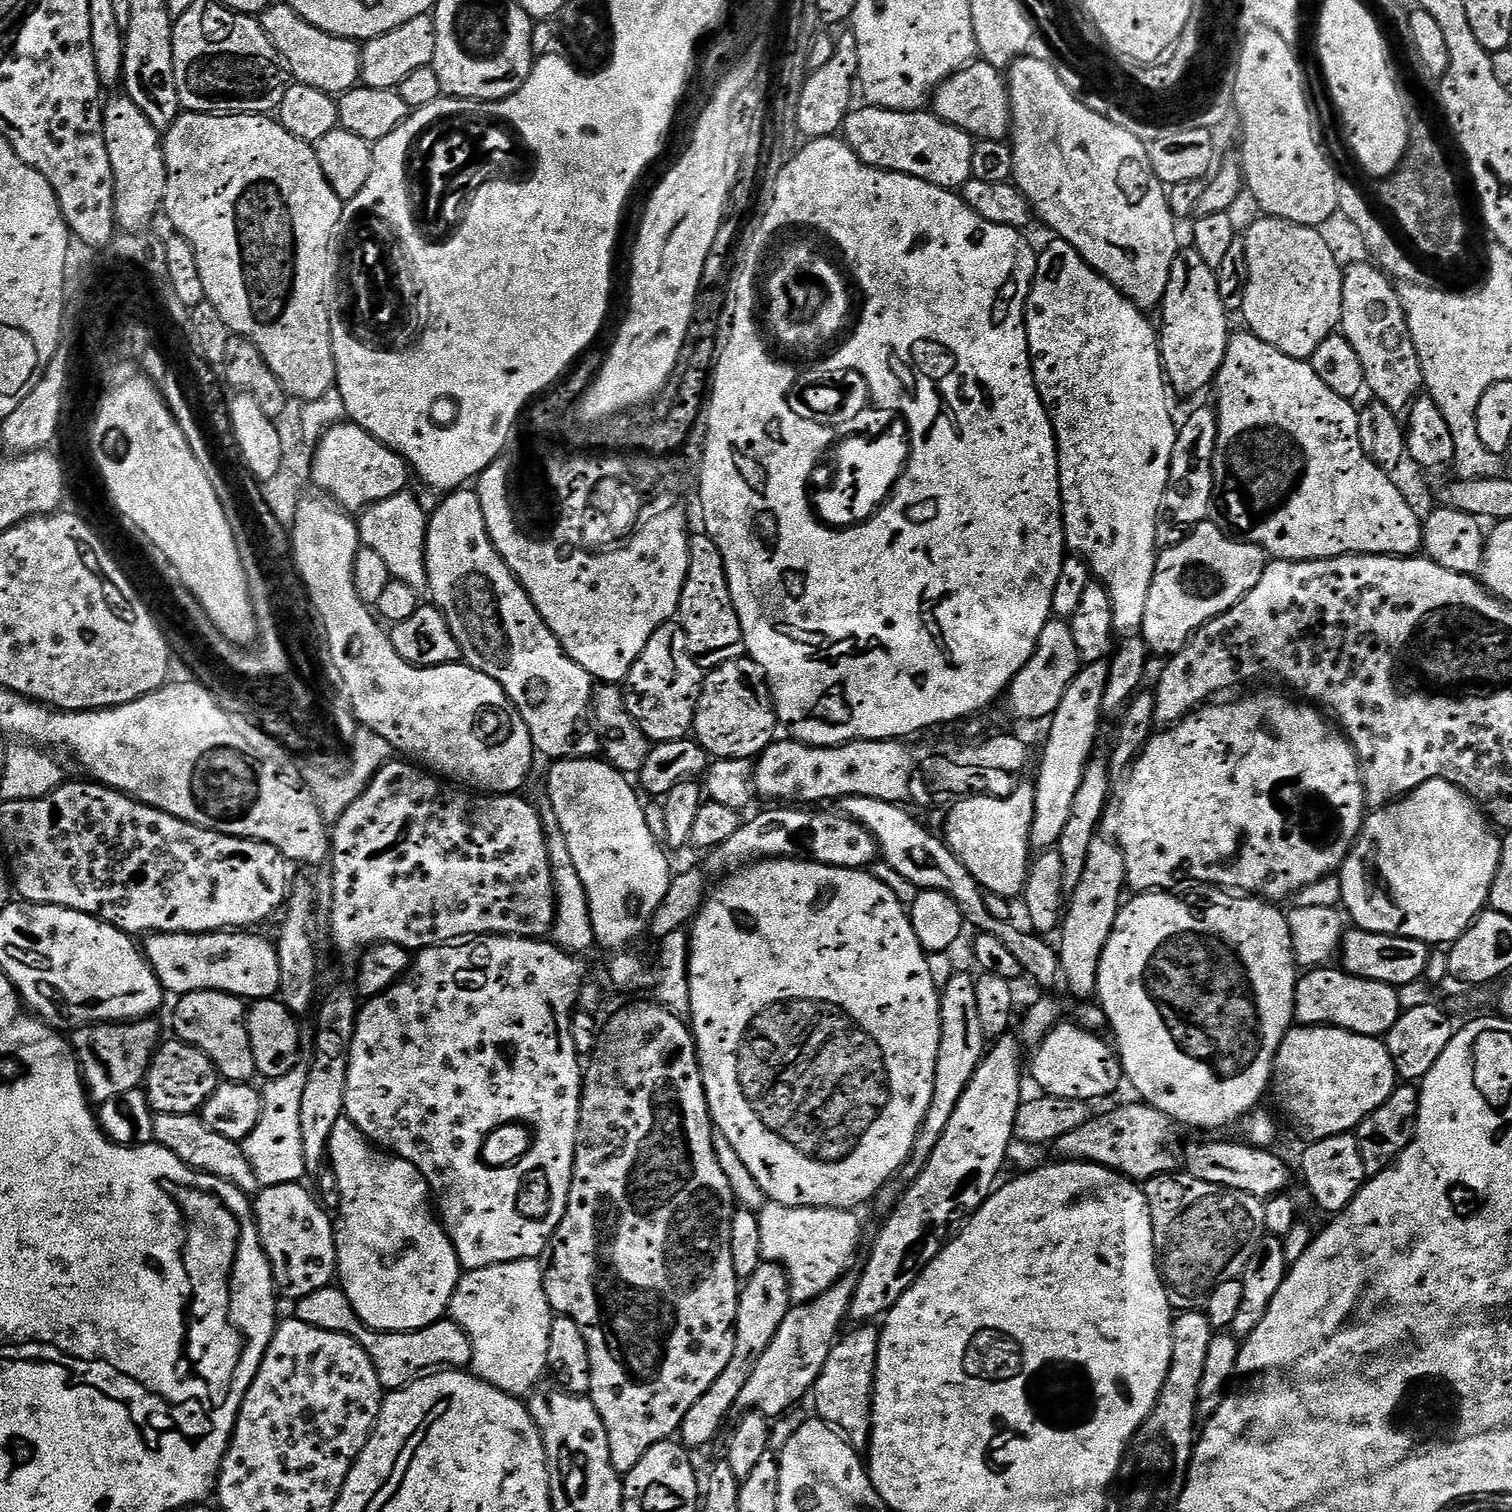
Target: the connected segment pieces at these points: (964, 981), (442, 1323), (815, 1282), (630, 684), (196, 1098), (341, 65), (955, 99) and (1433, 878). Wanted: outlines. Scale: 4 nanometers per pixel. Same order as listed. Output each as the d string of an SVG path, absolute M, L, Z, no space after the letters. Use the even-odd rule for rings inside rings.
M952 976L945 984L943 981L940 992L940 1049L936 1063L934 1098L930 1102L924 1125L920 1127L920 1136L916 1140L912 1158L902 1169L903 1175L908 1175L908 1178L916 1177L930 1158L934 1146L938 1146L938 1138L942 1138L946 1122L950 1122L954 1106L958 1106L970 1078L974 1078L978 1066L983 1062L985 1051L986 1037L982 1030L982 1021L978 1019L976 980L968 976Z
M339 1286L323 1288L295 1301L294 1308L295 1319L306 1322L318 1330L344 1332L347 1336L353 1336L374 1362L374 1370L385 1390L404 1388L419 1380L421 1376L437 1370L460 1370L472 1362L472 1345L468 1334L451 1318L439 1320L436 1324L413 1332L379 1332L366 1327L360 1321L352 1308L350 1298L346 1298L344 1289Z
M715 1133L713 1140L719 1165L730 1180L737 1201L749 1211L759 1211L764 1260L779 1264L787 1272L793 1301L796 1304L807 1304L839 1282L851 1269L848 1267L860 1248L860 1235L864 1228L856 1217L857 1213L846 1208L795 1208L767 1203L766 1193L746 1169L742 1158L730 1145L730 1140L720 1133ZM763 1204L767 1207L761 1210Z
M669 622L654 630L650 642L646 642L646 650L642 650L642 654L634 662L626 681L626 688L631 696L630 707L649 741L661 744L683 740L693 731L705 675L705 669L698 667L690 654L686 630L679 622Z
M165 1039L152 1056L143 1089L156 1114L196 1114L222 1082L220 1071L205 1052L190 1046L185 1040Z
M282 2L273 3L267 10L259 13L258 19L262 30L274 42L278 54L288 66L291 79L298 84L314 86L323 92L343 94L357 87L360 79L361 45L355 40L347 40L334 34L318 30L306 18L302 18Z
M983 58L966 65L938 85L930 97L931 111L976 140L1004 140L1012 126L1012 98L1005 73L1000 70Z
M1431 780L1422 786L1418 786L1408 795L1401 796L1399 800L1393 800L1391 804L1369 811L1364 826L1360 829L1360 836L1356 839L1355 846L1352 847L1352 851L1344 860L1344 867L1338 873L1342 882L1342 904L1343 907L1348 907L1349 913L1347 912L1347 915L1350 920L1350 915L1352 915L1353 921L1351 920L1351 923L1367 932L1423 940L1429 946L1451 946L1475 922L1477 916L1485 911L1488 895L1500 865L1500 846L1502 843L1501 837L1499 835L1496 837L1491 830L1493 831L1490 827L1490 821L1480 805L1467 792L1463 792L1461 788L1456 787L1449 780Z

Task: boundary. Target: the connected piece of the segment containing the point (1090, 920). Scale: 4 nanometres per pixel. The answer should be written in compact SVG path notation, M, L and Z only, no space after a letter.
M1098 838L1090 842L1090 854L1086 854L1086 870L1082 870L1082 882L1078 882L1075 891L1070 894L1062 927L1058 932L1062 980L1064 984L1068 983L1069 990L1076 996L1091 997L1095 993L1102 954L1114 931L1114 922L1125 899L1124 892L1126 862L1120 845L1112 838Z

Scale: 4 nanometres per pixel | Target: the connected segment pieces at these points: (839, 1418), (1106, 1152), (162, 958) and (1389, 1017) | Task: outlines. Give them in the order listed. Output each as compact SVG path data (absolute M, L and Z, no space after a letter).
M868 1322L847 1332L837 1339L830 1350L830 1358L826 1358L826 1366L822 1366L822 1374L816 1380L815 1415L843 1433L853 1448L864 1450L872 1439L872 1388L876 1385L880 1328Z
M1143 1102L1124 1104L1109 1112L1094 1114L1078 1130L1062 1134L1054 1145L1059 1159L1064 1162L1083 1162L1109 1168L1130 1180L1147 1182L1154 1176L1171 1172L1178 1164L1178 1156L1172 1153L1173 1121L1162 1115L1157 1108Z
M248 930L153 932L142 951L165 993L179 998L191 992L228 992L245 1002L273 999L280 991L275 943Z
M1321 966L1308 971L1296 981L1295 1023L1300 1026L1345 1028L1363 1036L1383 1037L1398 1022L1400 993L1393 985L1361 976L1349 976L1339 967Z

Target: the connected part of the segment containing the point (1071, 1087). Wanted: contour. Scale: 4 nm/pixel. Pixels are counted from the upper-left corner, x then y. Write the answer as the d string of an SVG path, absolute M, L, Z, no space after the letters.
M1061 1022L1044 1037L1035 1049L1036 1057L1032 1060L1032 1076L1041 1093L1058 1098L1078 1098L1097 1102L1103 1096L1116 1092L1120 1080L1125 1079L1124 1067L1120 1065L1117 1049L1103 1040L1103 1035L1088 1031L1079 1023Z

